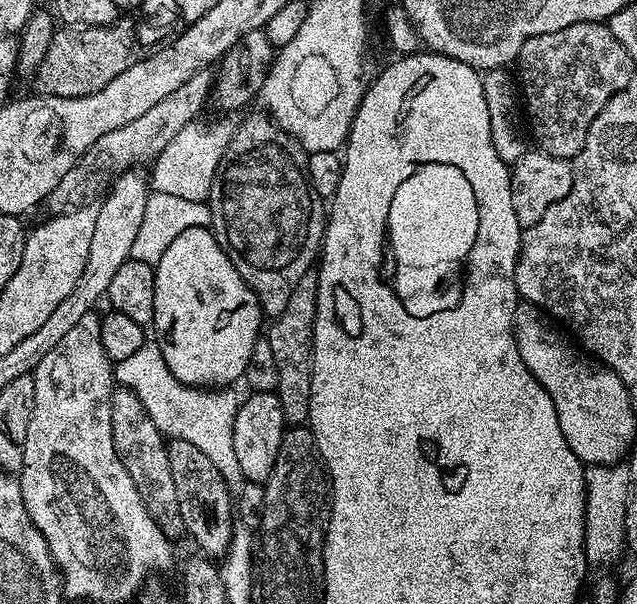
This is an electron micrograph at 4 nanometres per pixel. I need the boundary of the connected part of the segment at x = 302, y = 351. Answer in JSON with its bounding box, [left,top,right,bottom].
[267,272,317,426]

